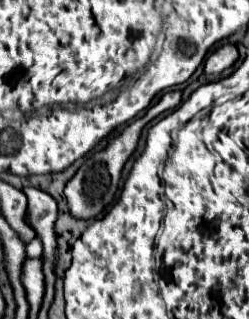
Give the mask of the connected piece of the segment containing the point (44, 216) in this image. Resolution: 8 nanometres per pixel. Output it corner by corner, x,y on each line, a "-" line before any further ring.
24,188
24,194
28,196
28,214
30,224
34,232
42,238
44,244
44,270
46,270
46,286
54,286
56,282
56,232
54,222
58,220
58,204
56,200
38,188

